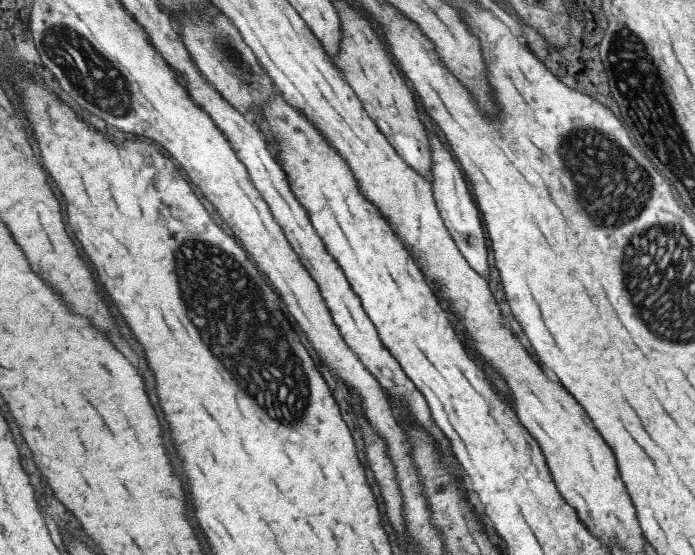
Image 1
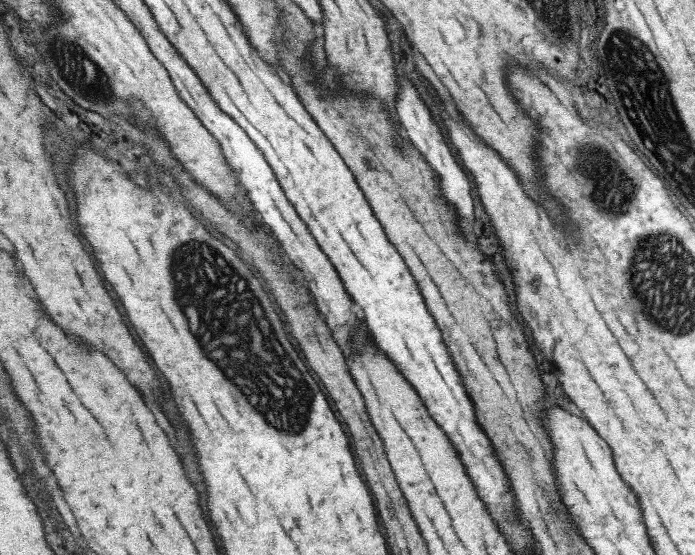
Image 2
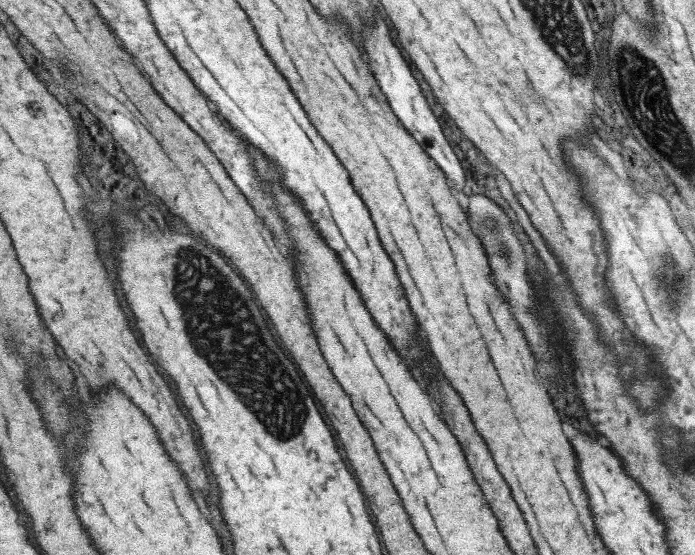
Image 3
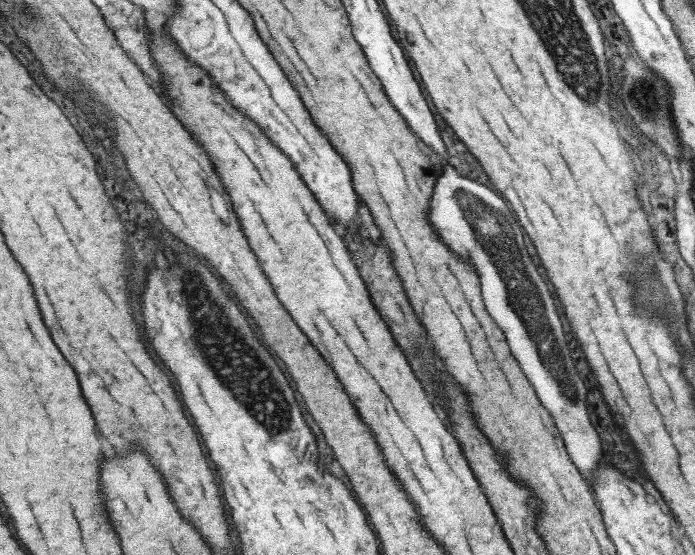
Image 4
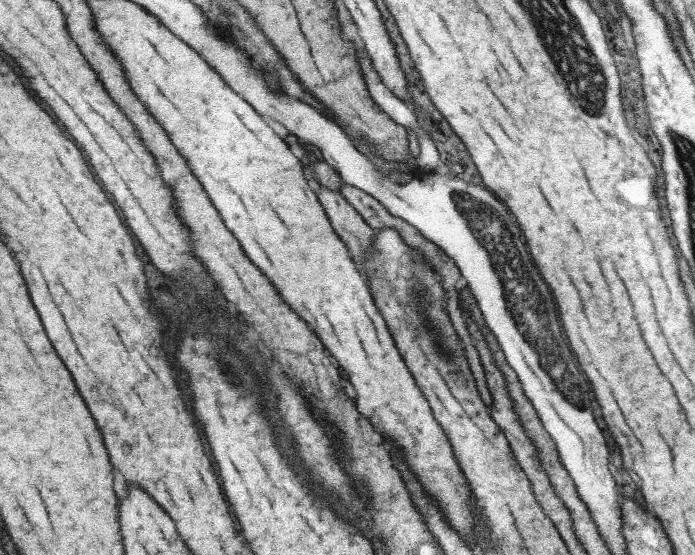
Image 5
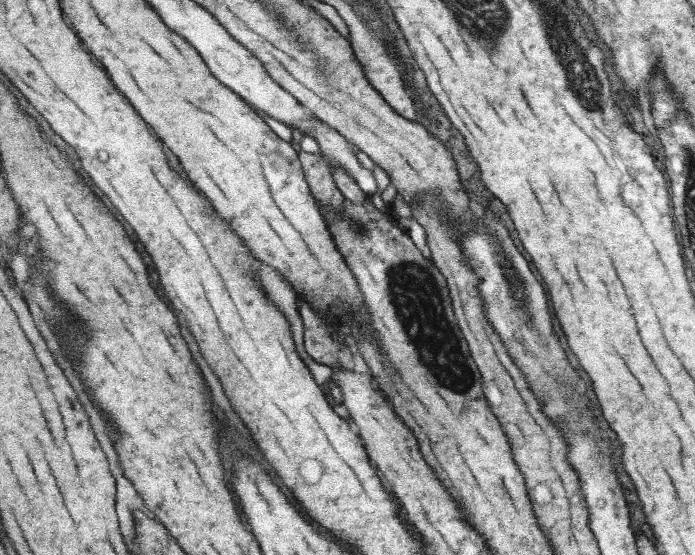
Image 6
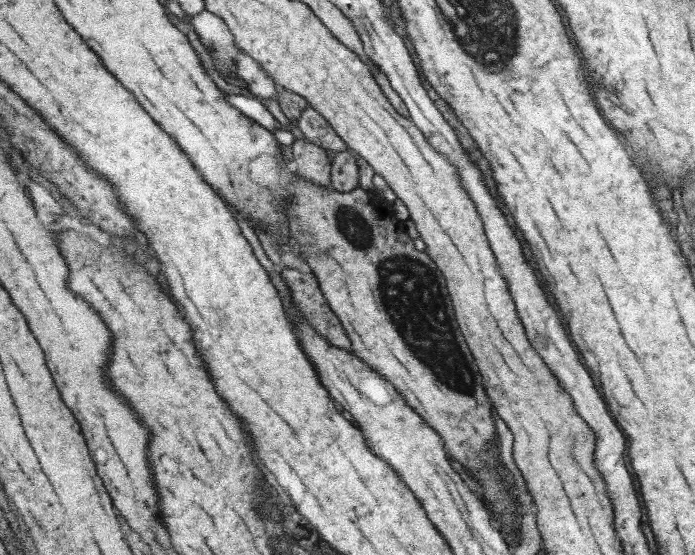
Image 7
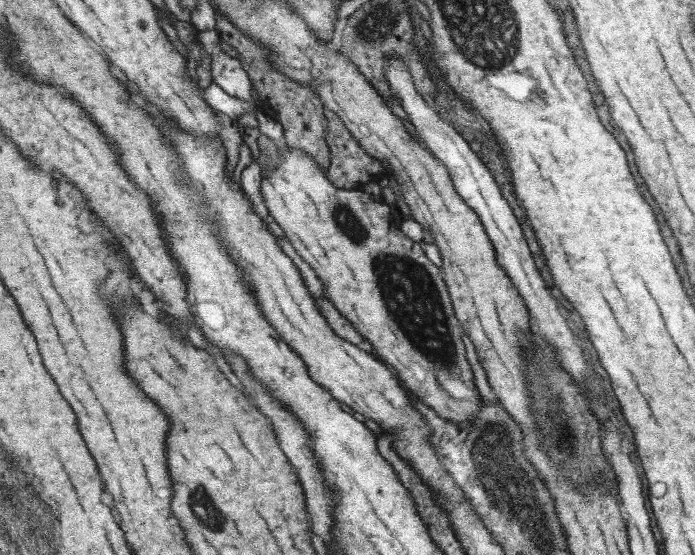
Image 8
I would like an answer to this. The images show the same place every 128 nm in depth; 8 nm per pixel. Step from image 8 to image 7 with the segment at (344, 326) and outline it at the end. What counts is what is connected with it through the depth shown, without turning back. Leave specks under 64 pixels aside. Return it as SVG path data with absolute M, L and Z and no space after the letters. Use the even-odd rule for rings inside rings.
M286 267L281 270L281 277L292 291L294 302L306 319L331 344L353 352L352 340L323 295L317 275L311 270Z

